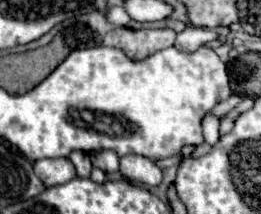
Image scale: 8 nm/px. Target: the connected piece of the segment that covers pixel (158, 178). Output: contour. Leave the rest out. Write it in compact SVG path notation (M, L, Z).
M126 155L120 159L120 173L124 179L132 183L144 183L150 187L156 187L162 183L162 171L160 167L140 155Z

